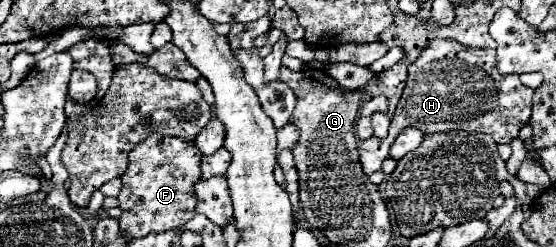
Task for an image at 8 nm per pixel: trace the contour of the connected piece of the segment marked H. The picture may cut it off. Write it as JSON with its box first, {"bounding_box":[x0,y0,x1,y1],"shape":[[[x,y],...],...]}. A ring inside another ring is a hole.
{"bounding_box":[359,40,533,174],"shape":[[[455,40],[431,42],[421,56],[409,66],[407,86],[391,118],[387,138],[369,138],[359,146],[359,160],[365,174],[381,170],[383,160],[397,134],[405,128],[417,128],[423,134],[439,134],[451,130],[485,132],[495,142],[511,142],[519,136],[521,126],[531,116],[533,90],[519,82],[517,74],[499,76],[495,70],[495,50],[469,48]]]}

